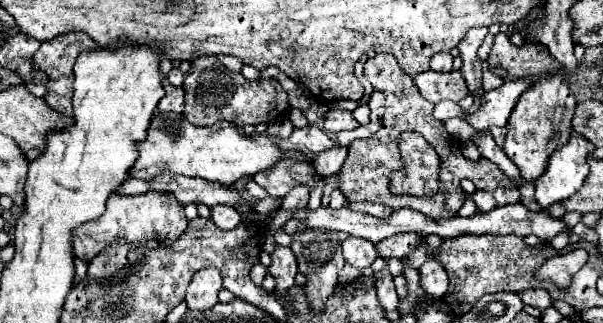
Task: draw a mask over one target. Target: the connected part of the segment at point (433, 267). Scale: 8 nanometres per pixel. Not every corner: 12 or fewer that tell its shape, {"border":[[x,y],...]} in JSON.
{"border":[[428,259],[420,269],[420,285],[440,299],[448,291],[442,263]]}

